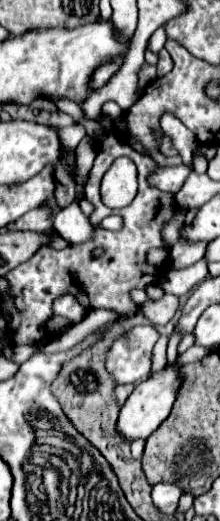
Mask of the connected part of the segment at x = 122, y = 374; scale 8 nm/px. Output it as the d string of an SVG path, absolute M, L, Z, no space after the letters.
M136 325L112 341L104 365L116 387L128 383L132 385L148 377L152 347L156 345L158 337L156 327Z

